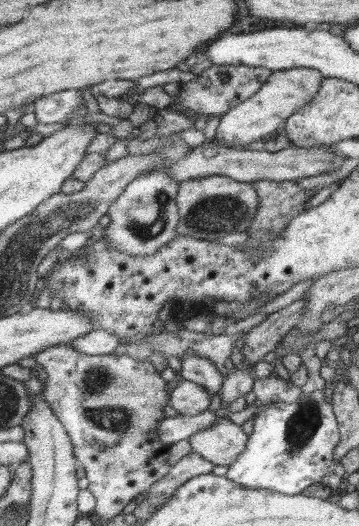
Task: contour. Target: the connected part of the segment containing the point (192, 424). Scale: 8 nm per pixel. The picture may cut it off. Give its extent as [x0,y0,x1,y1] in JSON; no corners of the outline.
[154,406,217,449]

